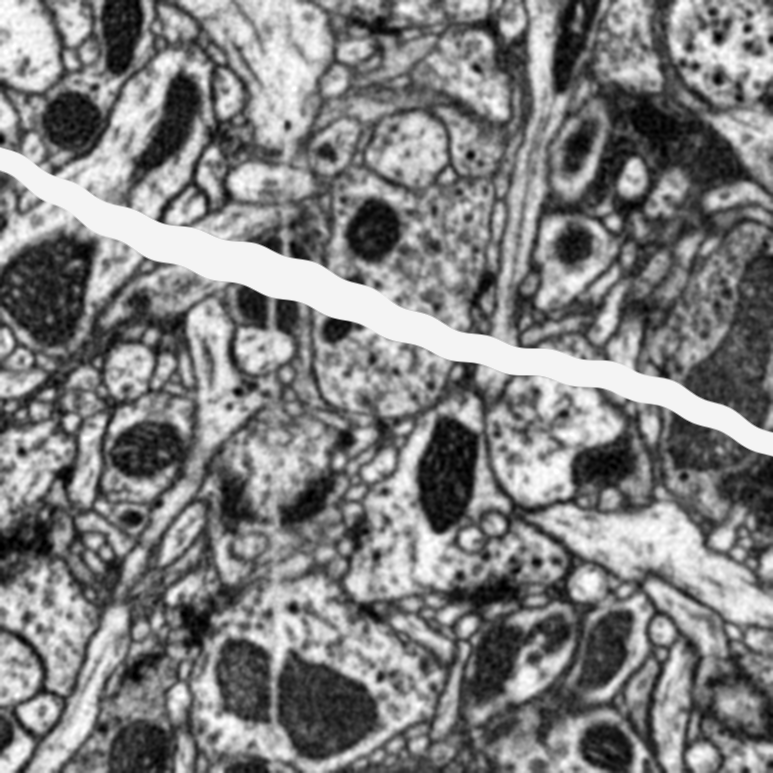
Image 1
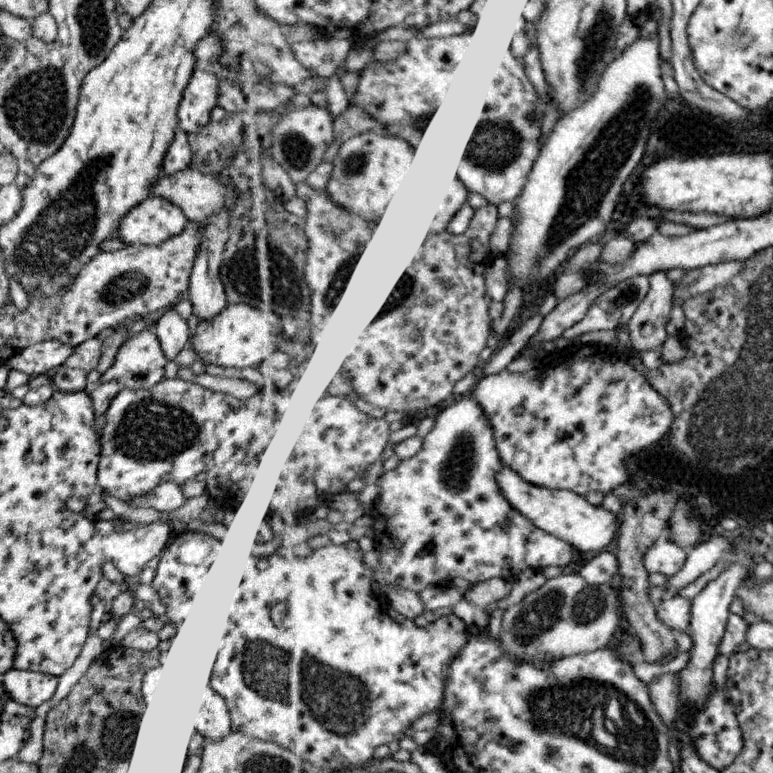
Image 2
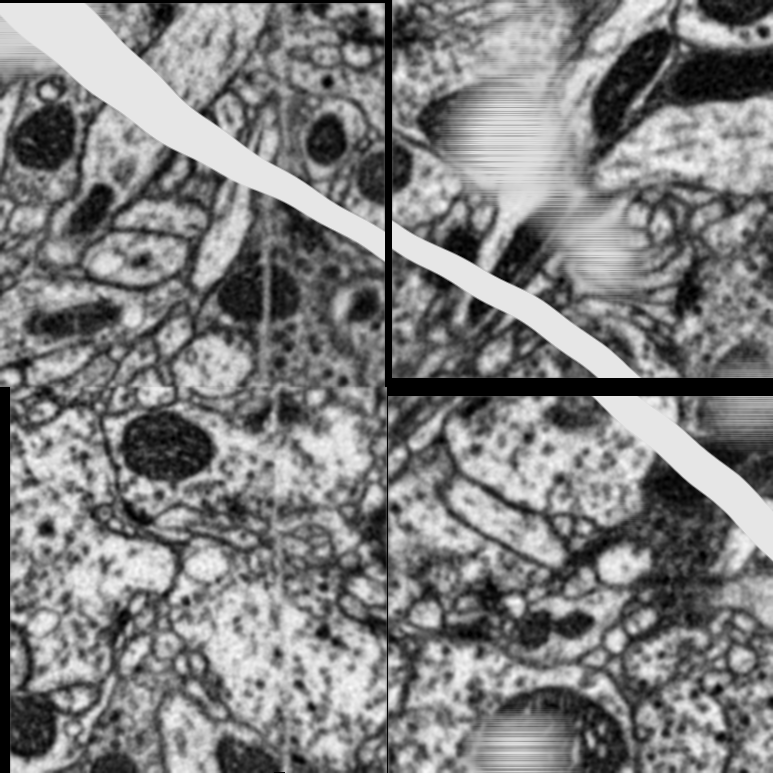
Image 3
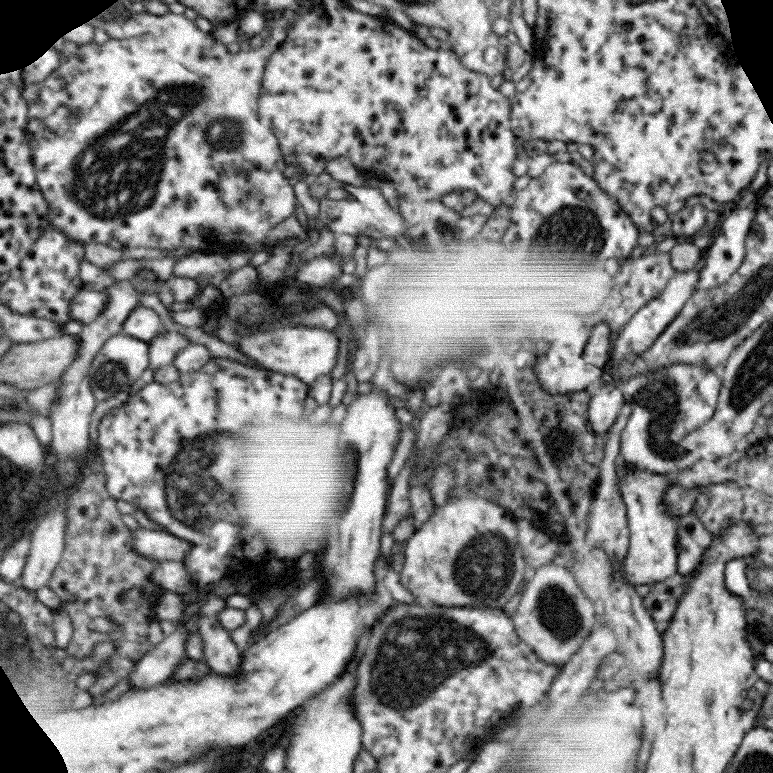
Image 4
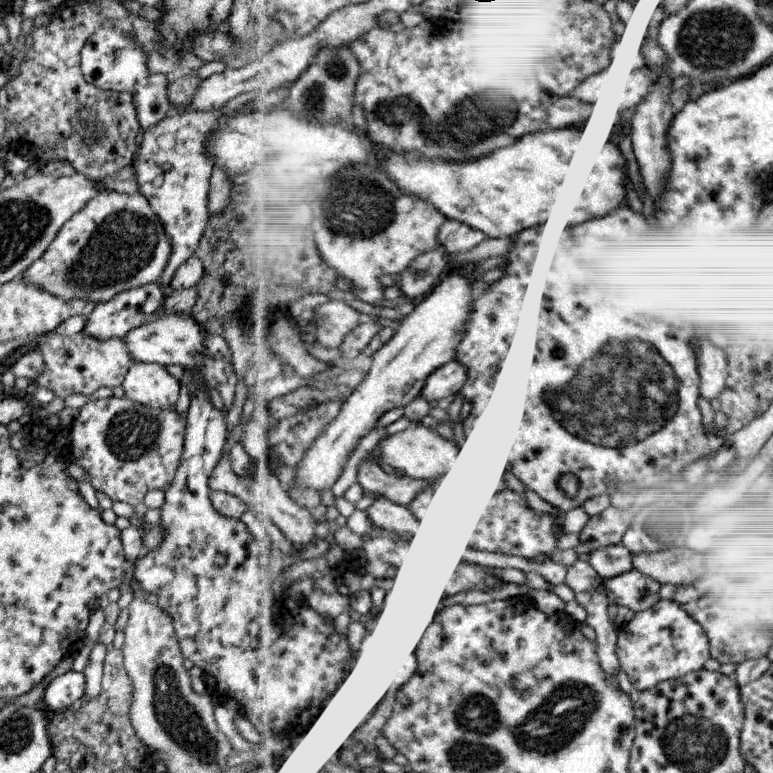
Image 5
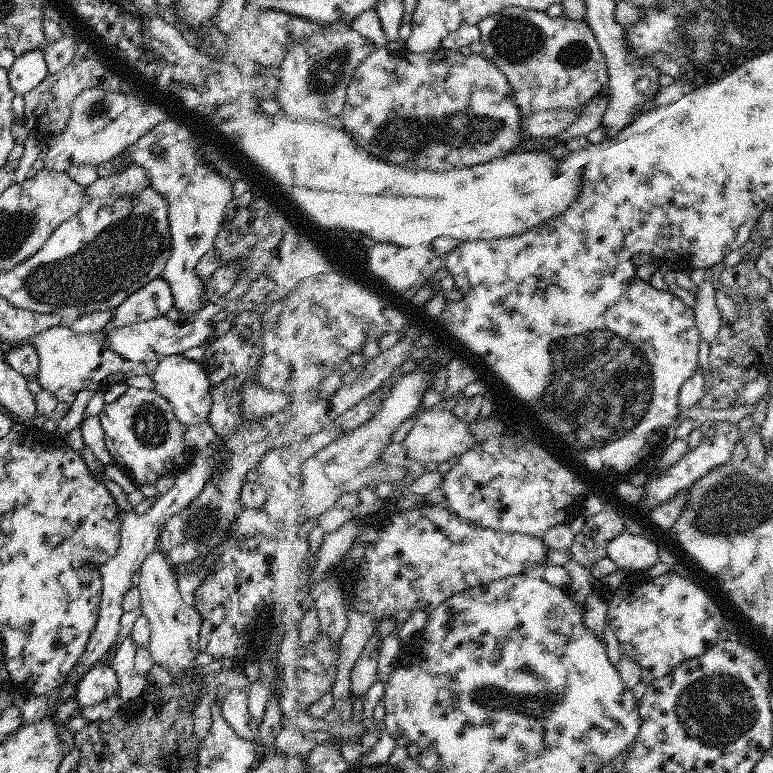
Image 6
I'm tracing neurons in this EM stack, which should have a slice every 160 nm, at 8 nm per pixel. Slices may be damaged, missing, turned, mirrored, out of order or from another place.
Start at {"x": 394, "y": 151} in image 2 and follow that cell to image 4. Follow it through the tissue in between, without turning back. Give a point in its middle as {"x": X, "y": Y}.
{"x": 468, "y": 553}

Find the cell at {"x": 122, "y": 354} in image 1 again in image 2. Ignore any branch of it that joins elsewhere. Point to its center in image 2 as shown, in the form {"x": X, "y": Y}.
{"x": 139, "y": 364}

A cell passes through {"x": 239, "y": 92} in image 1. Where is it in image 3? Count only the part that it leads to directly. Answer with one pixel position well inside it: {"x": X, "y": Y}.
{"x": 228, "y": 113}

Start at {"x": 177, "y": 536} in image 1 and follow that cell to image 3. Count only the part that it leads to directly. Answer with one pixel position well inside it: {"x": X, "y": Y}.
{"x": 65, "y": 580}

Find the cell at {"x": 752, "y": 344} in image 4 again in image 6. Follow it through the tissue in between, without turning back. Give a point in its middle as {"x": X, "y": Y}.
{"x": 23, "y": 217}

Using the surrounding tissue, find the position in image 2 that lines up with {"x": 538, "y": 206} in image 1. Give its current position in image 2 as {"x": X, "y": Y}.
{"x": 552, "y": 231}

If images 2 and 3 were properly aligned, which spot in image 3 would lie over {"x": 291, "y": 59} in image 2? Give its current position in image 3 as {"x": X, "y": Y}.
{"x": 322, "y": 66}

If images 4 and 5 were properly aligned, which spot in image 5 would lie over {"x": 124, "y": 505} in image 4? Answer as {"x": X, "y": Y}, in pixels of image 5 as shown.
{"x": 706, "y": 406}

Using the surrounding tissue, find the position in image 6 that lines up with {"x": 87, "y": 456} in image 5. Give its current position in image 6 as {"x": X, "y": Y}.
{"x": 117, "y": 445}

